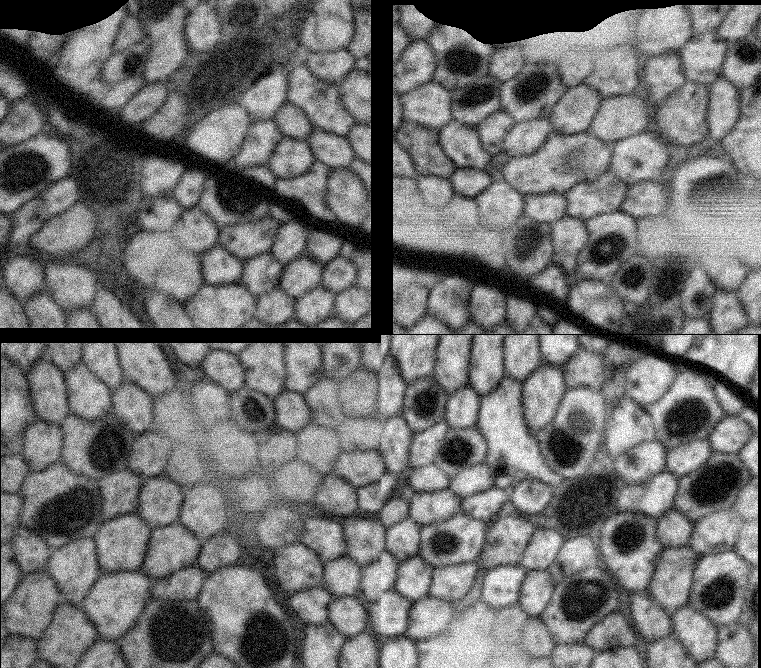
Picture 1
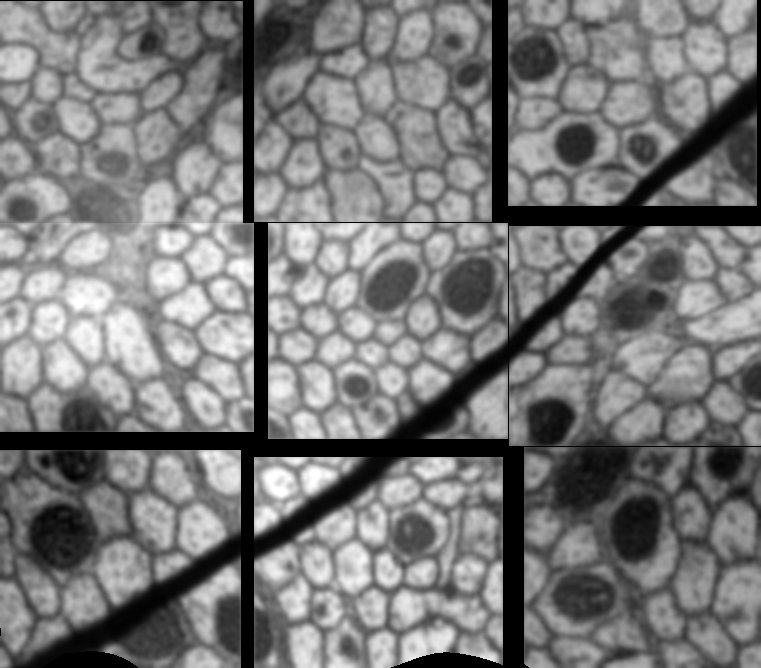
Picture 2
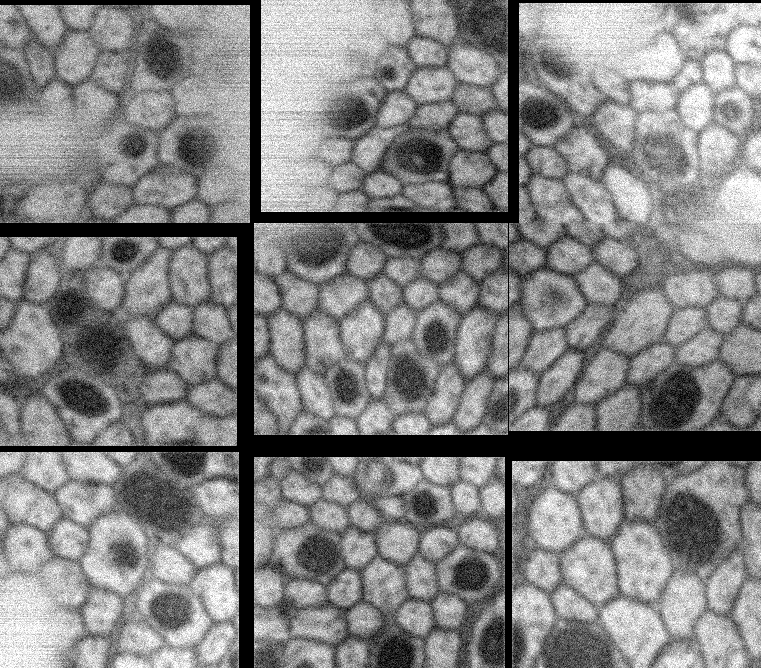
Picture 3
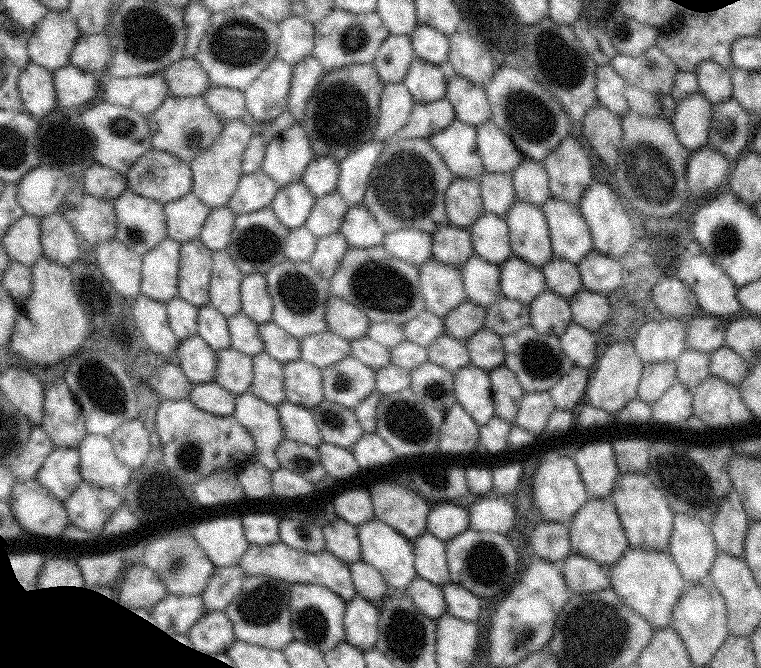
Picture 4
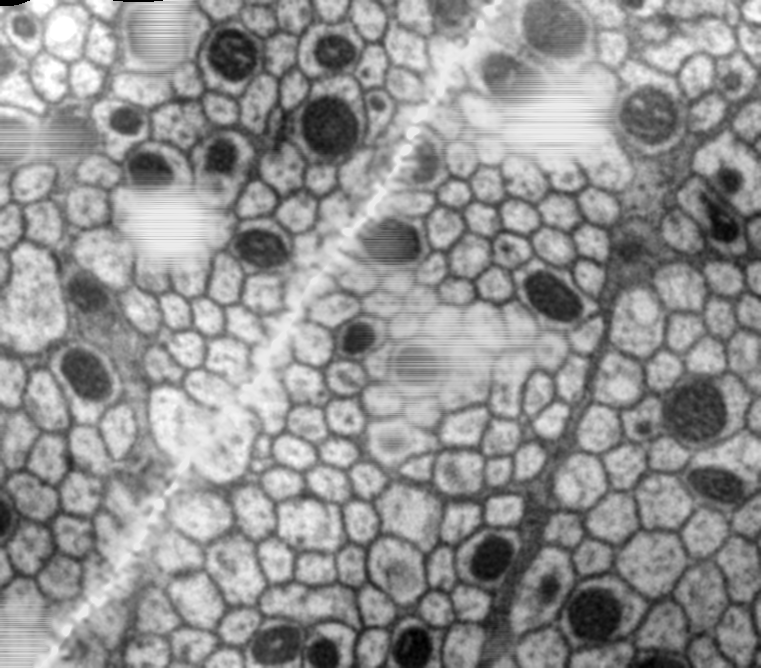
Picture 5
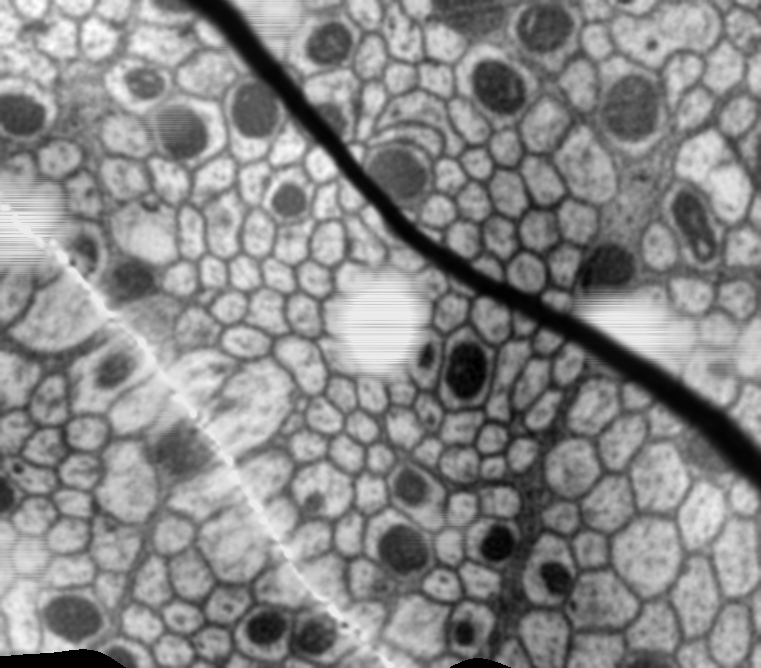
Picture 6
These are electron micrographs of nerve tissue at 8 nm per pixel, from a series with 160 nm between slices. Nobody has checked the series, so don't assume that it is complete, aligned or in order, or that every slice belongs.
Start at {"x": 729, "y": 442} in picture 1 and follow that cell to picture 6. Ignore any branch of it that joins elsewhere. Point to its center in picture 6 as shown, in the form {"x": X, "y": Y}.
{"x": 13, "y": 429}

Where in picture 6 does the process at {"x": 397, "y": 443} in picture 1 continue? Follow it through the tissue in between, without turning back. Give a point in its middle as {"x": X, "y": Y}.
{"x": 402, "y": 389}

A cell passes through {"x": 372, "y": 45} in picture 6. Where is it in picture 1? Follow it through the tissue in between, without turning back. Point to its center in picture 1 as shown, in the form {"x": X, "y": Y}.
{"x": 360, "y": 95}

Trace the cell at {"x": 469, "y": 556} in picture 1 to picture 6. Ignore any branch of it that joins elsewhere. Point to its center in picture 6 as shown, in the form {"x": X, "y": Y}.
{"x": 324, "y": 490}

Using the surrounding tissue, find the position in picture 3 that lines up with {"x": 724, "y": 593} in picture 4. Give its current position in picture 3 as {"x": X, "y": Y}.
{"x": 705, "y": 641}

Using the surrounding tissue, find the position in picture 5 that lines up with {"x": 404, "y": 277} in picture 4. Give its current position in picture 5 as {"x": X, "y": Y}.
{"x": 413, "y": 232}

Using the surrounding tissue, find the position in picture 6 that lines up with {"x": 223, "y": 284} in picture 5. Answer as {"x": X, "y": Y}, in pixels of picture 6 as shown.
{"x": 256, "y": 245}

